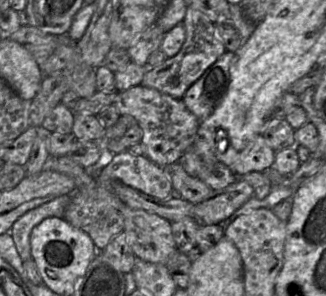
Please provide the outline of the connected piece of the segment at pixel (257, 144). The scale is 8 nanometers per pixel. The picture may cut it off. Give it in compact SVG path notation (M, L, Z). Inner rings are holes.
M257 135L253 142L241 150L236 151L228 145L225 152L217 151L217 158L225 164L236 176L241 176L249 172L262 172L273 166L275 151L269 147L262 135Z

